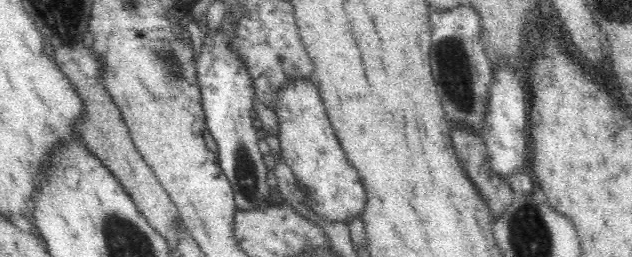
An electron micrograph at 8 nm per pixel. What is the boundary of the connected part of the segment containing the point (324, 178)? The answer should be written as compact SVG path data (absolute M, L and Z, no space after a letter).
M307 77L284 82L274 96L274 112L279 121L280 156L290 166L311 210L326 220L346 224L361 215L367 195L363 182L342 150L317 85Z

